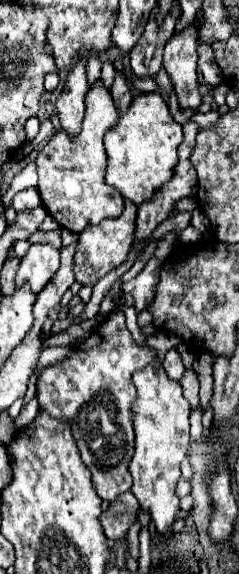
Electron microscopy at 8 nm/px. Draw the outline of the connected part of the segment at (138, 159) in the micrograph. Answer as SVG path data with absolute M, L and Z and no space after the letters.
M158 92L140 94L132 100L128 112L120 114L116 126L112 126L104 136L104 146L108 154L108 170L106 170L106 184L118 188L124 198L130 198L134 204L148 200L156 188L168 182L174 174L174 166L178 164L178 144L182 142L182 126L176 124L168 112L168 104Z

